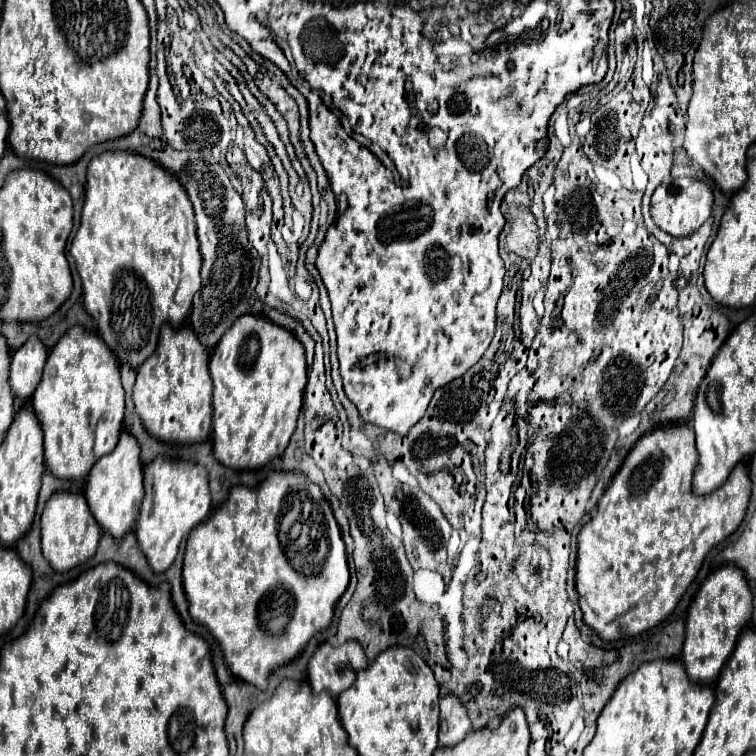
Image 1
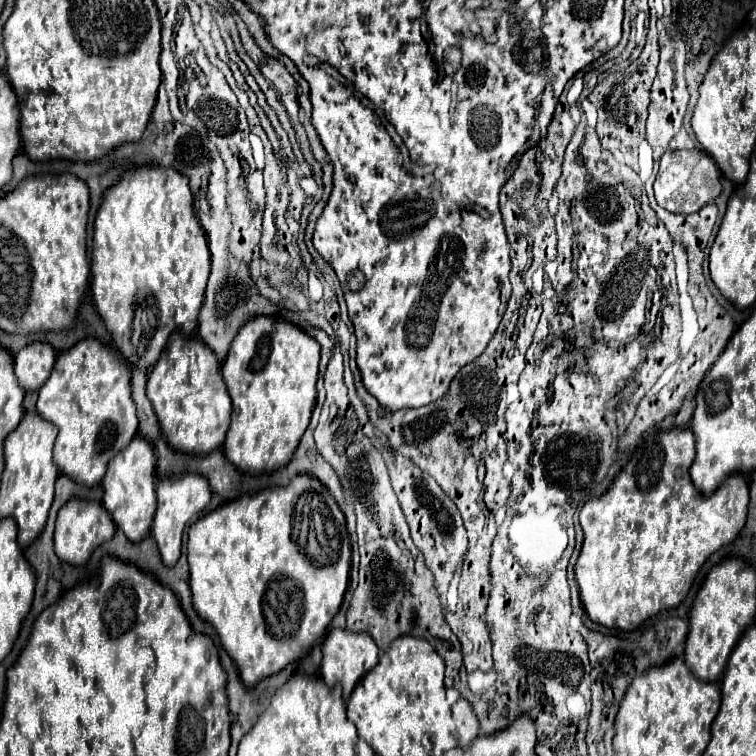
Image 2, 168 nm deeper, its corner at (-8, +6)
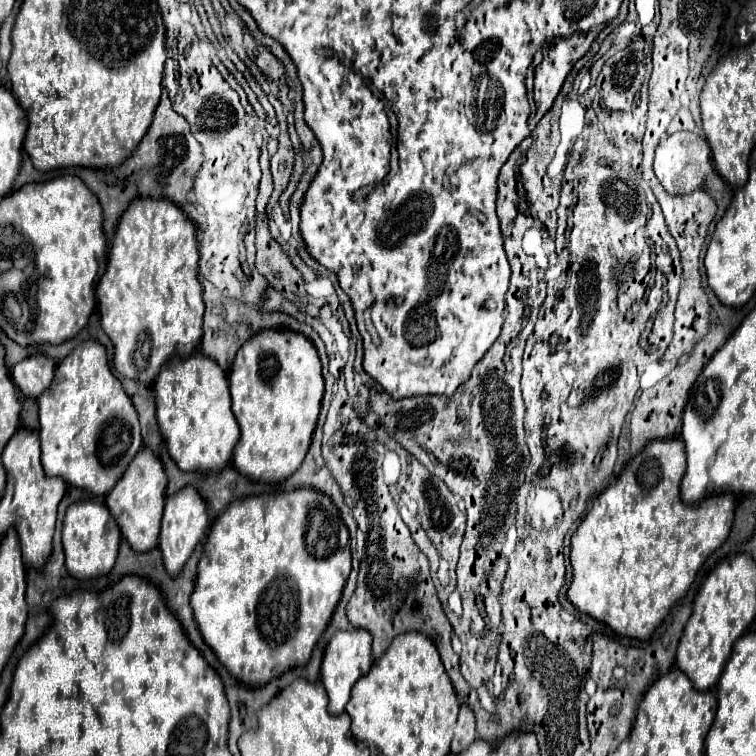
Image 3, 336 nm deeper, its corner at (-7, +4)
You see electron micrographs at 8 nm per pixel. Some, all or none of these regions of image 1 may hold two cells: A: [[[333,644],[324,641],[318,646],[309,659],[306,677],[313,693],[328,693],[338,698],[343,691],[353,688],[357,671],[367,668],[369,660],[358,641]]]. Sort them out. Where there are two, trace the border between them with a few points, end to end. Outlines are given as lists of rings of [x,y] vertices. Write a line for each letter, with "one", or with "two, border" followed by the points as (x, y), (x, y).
A: one

